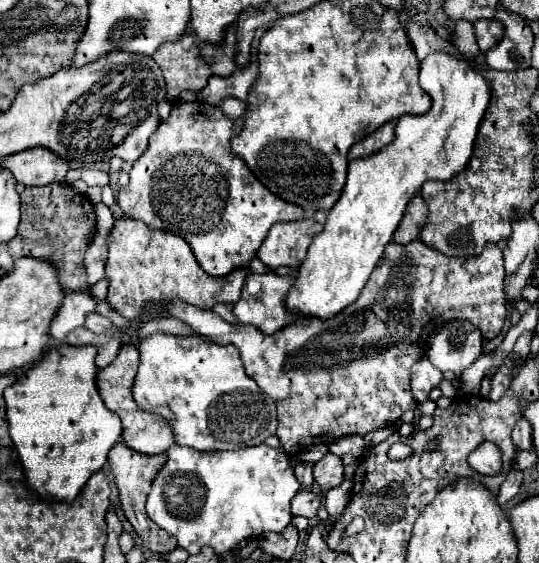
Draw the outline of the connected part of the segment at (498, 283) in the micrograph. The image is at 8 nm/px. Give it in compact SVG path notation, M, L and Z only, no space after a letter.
M420 239L400 245L388 243L380 265L372 271L368 285L354 305L344 313L328 319L296 319L282 327L274 335L264 335L254 325L226 323L212 309L196 309L182 301L172 301L164 317L176 317L184 321L194 335L200 335L212 343L234 343L240 349L248 377L252 377L264 393L268 393L278 409L276 437L288 455L310 447L312 443L332 443L346 435L366 435L384 427L386 421L396 421L406 411L420 415L418 403L410 391L410 367L424 357L424 347L432 332L446 322L470 321L483 331L486 339L494 339L506 321L506 293L504 287L504 261L498 245L486 245L480 257L446 257L440 251L424 245Z

